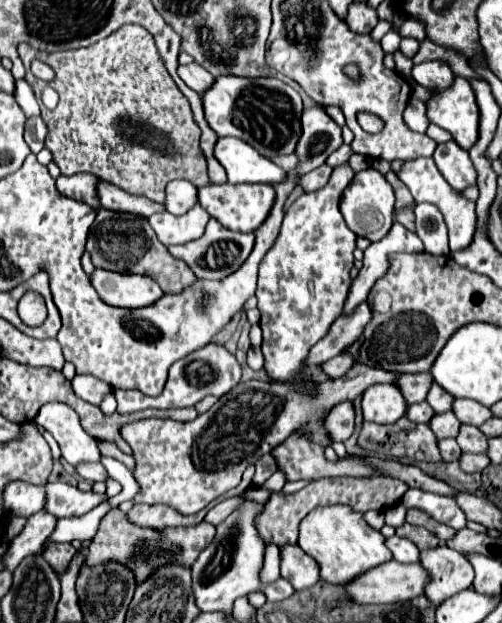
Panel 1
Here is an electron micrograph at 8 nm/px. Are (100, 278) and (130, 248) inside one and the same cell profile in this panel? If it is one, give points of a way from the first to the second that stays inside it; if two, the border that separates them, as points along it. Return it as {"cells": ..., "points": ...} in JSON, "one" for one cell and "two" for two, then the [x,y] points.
{"cells":"two","points":[[96,267],[120,274],[149,276],[160,285],[160,288],[165,293]]}

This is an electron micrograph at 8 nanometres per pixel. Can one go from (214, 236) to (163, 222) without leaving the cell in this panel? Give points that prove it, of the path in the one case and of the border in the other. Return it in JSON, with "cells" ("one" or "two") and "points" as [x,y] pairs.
{"cells":"two","points":[[168,247],[187,244],[201,238],[211,218]]}

